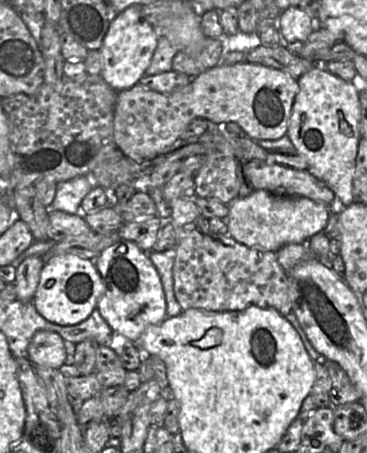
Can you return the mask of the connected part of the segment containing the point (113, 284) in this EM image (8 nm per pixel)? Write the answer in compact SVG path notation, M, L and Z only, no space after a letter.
M120 240L103 250L94 263L104 282L104 293L96 309L115 333L136 342L148 327L160 324L167 318L161 278L148 252L142 251L131 241Z

